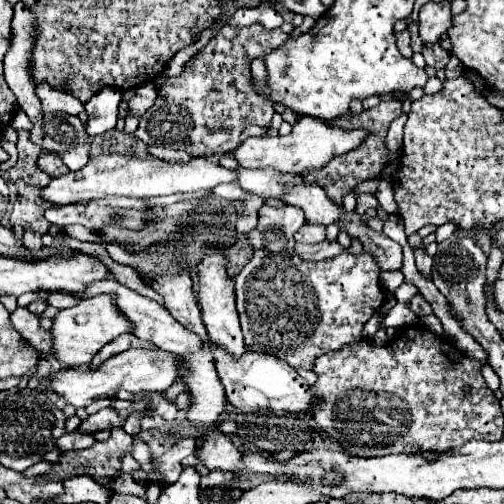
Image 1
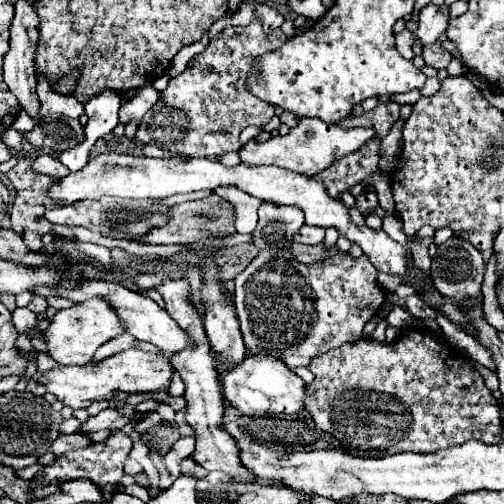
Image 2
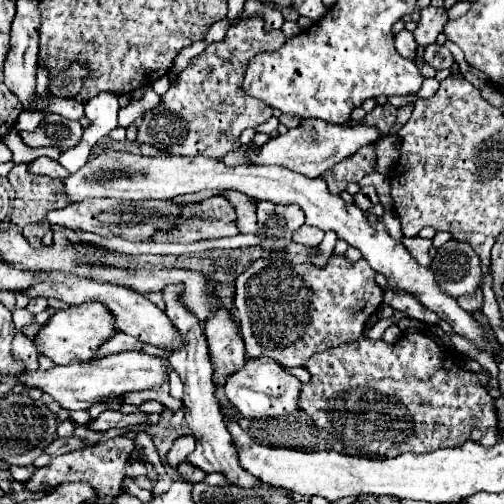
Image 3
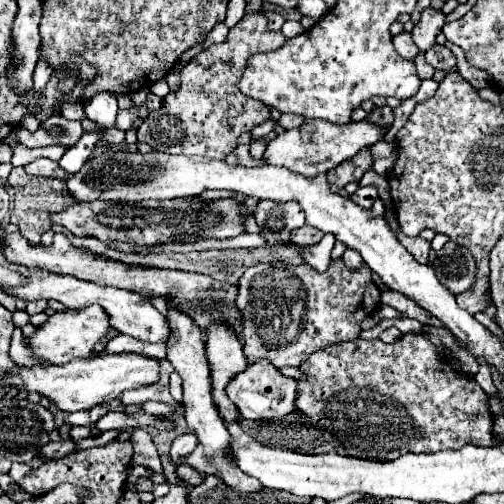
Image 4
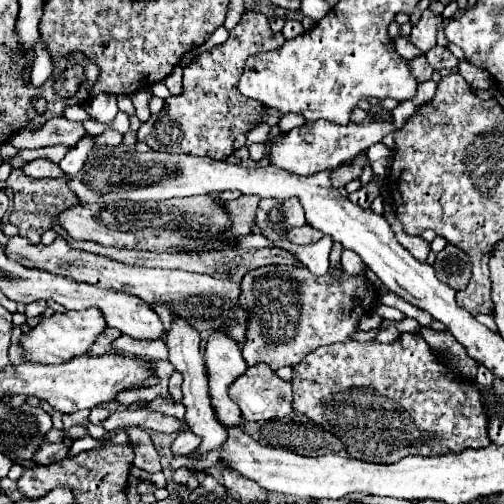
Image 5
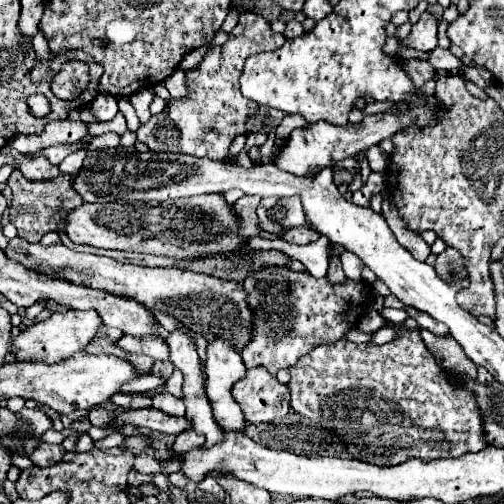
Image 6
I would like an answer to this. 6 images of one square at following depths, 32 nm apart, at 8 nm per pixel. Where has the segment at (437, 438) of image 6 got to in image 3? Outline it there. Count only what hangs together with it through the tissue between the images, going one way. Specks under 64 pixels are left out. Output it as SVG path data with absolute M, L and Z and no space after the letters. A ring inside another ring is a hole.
M406 330L394 344L368 338L346 342L314 354L304 368L312 378L300 388L300 410L304 410L318 428L336 436L350 456L394 458L404 452L458 448L468 440L484 446L494 446L500 440L492 398L478 382L478 376L462 368L456 352L438 346L424 332Z

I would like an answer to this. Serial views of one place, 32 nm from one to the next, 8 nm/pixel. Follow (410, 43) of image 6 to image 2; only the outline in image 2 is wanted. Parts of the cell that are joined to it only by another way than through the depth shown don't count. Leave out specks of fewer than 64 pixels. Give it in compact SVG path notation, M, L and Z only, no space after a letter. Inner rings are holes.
M428 4L420 10L420 22L416 30L416 40L426 46L434 44L438 36L448 28L448 8L446 6L434 6Z

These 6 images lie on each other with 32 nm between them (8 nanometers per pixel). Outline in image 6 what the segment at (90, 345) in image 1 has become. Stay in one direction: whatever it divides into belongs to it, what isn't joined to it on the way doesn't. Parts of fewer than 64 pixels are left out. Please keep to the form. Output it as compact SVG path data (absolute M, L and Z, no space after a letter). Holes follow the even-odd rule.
M68 310L66 314L54 312L46 320L36 322L32 326L26 326L12 342L10 352L22 362L22 360L44 360L48 364L54 364L56 360L64 360L76 352L82 352L86 344L96 334L96 328L102 324L102 320L96 316L96 312L80 312L80 310Z

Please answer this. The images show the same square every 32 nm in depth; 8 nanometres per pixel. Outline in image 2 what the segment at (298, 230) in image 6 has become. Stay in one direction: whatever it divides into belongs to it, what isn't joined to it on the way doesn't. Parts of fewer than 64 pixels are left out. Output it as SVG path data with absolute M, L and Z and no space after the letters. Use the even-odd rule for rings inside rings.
M304 224L296 234L294 234L296 242L304 242L306 245L322 244L324 240L324 228L316 228L316 226L306 226Z

